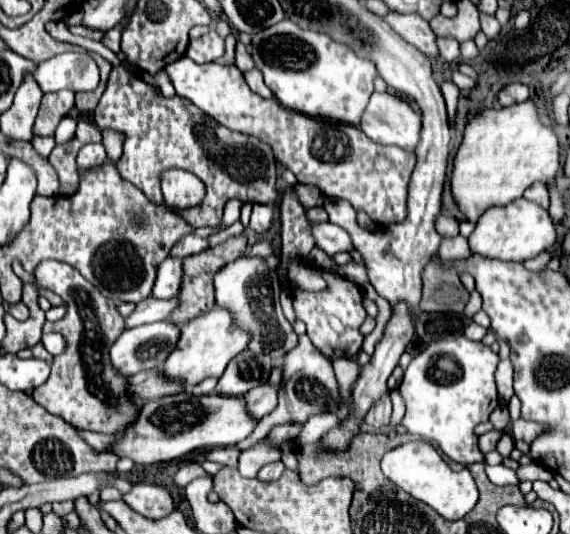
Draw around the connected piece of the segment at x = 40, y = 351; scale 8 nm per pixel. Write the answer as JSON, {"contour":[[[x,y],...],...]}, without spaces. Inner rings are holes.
{"contour":[[[36,344],[34,348],[20,350],[16,356],[20,356],[20,358],[40,358],[40,360],[46,360],[48,364],[52,364],[52,354],[42,344]]]}

